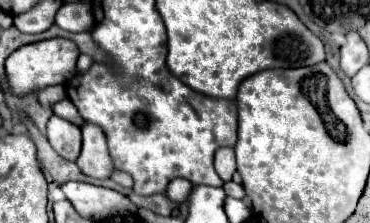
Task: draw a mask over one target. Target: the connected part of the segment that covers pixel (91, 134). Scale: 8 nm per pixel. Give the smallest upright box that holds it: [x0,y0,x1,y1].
[77,122,113,178]

